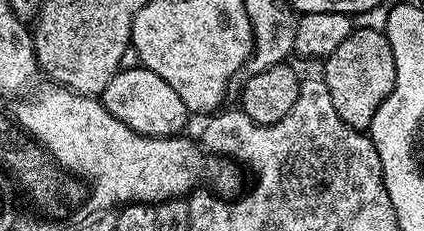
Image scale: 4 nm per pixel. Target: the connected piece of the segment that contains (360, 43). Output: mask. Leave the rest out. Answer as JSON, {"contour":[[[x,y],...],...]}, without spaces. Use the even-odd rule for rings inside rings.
{"contour":[[[354,29],[353,34],[347,36],[347,40],[343,40],[343,44],[339,44],[339,48],[335,48],[335,52],[331,52],[331,56],[323,62],[323,81],[327,84],[327,92],[331,92],[331,104],[335,104],[335,112],[339,112],[339,116],[348,126],[362,132],[368,131],[369,125],[375,120],[375,112],[379,112],[379,104],[383,104],[383,100],[387,100],[390,92],[397,87],[395,56],[391,52],[391,44],[380,29],[365,29],[369,30]]]}

